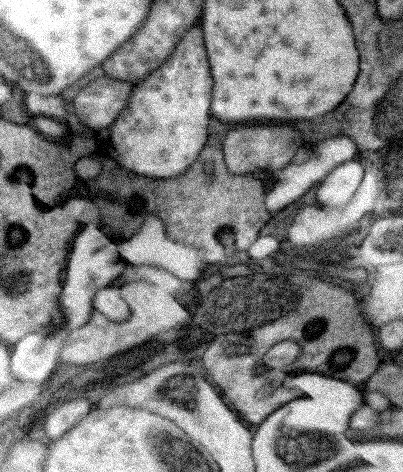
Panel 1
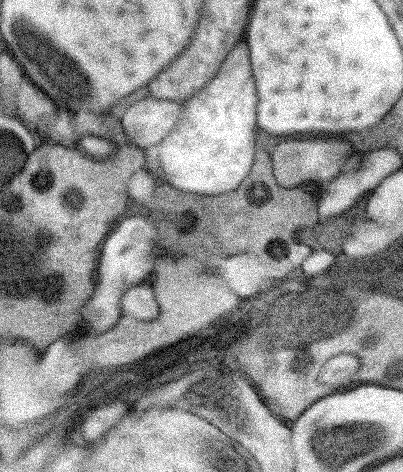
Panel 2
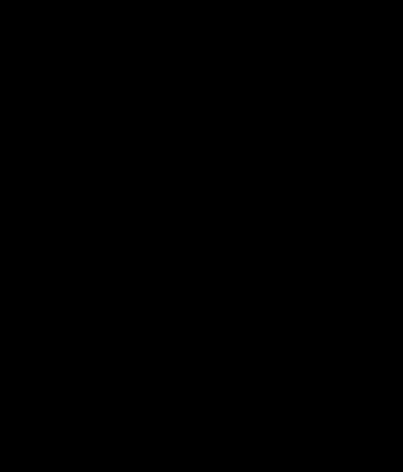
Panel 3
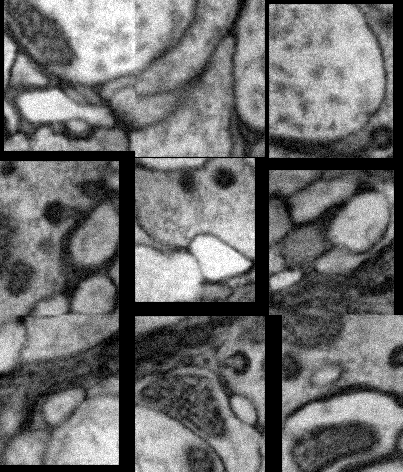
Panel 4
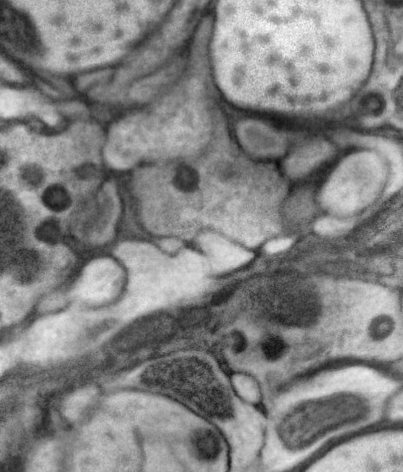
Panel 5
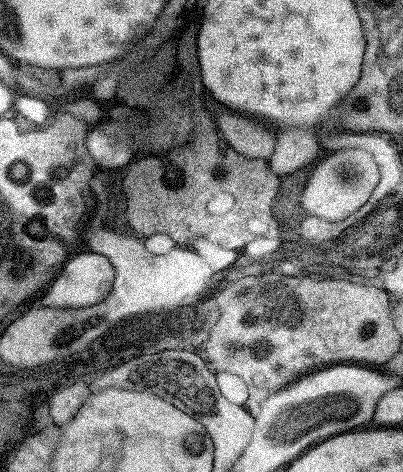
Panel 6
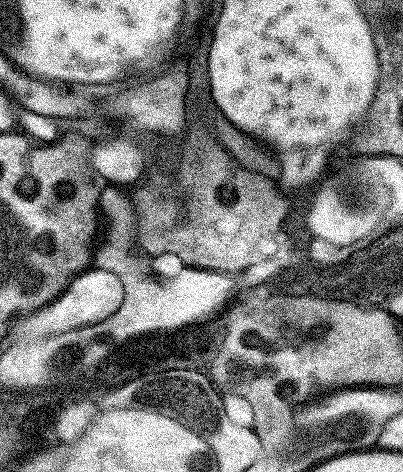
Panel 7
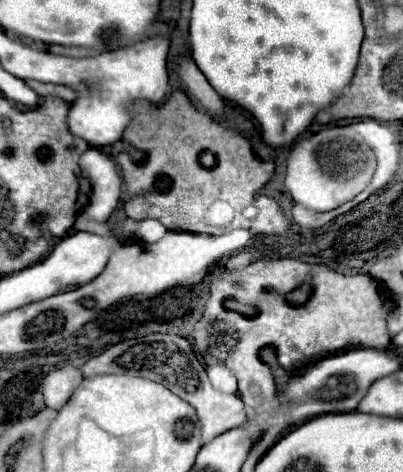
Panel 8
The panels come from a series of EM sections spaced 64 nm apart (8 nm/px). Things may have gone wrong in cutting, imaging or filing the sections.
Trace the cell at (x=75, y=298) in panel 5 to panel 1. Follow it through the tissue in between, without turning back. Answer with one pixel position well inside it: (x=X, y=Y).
(x=109, y=301)

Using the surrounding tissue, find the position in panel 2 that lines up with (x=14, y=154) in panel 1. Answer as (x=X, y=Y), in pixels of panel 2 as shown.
(x=63, y=176)

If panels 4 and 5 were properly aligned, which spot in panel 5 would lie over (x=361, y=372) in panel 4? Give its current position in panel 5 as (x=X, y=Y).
(x=342, y=345)

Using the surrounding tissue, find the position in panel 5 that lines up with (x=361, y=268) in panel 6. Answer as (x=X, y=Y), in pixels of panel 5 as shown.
(x=375, y=267)

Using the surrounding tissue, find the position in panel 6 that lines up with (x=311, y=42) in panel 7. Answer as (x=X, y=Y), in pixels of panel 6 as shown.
(x=299, y=21)

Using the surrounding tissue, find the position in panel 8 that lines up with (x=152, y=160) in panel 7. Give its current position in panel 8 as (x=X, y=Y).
(x=133, y=123)

